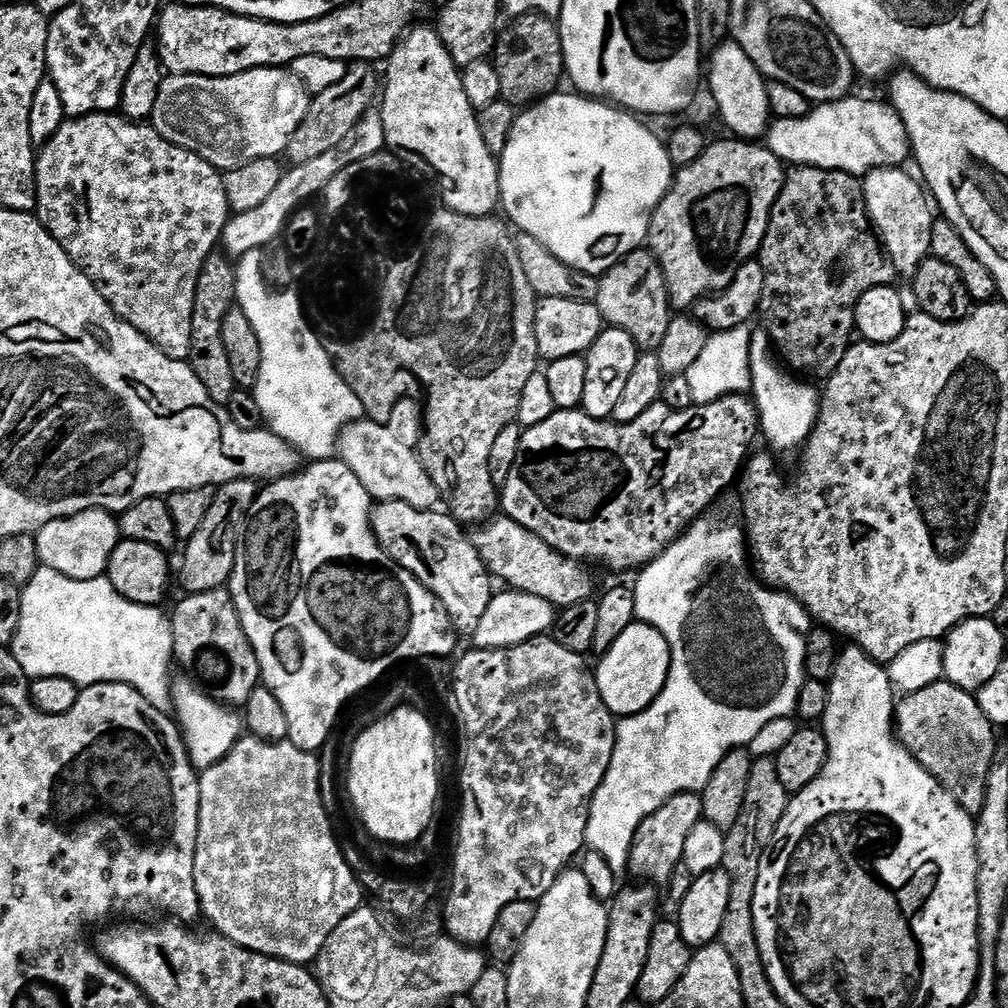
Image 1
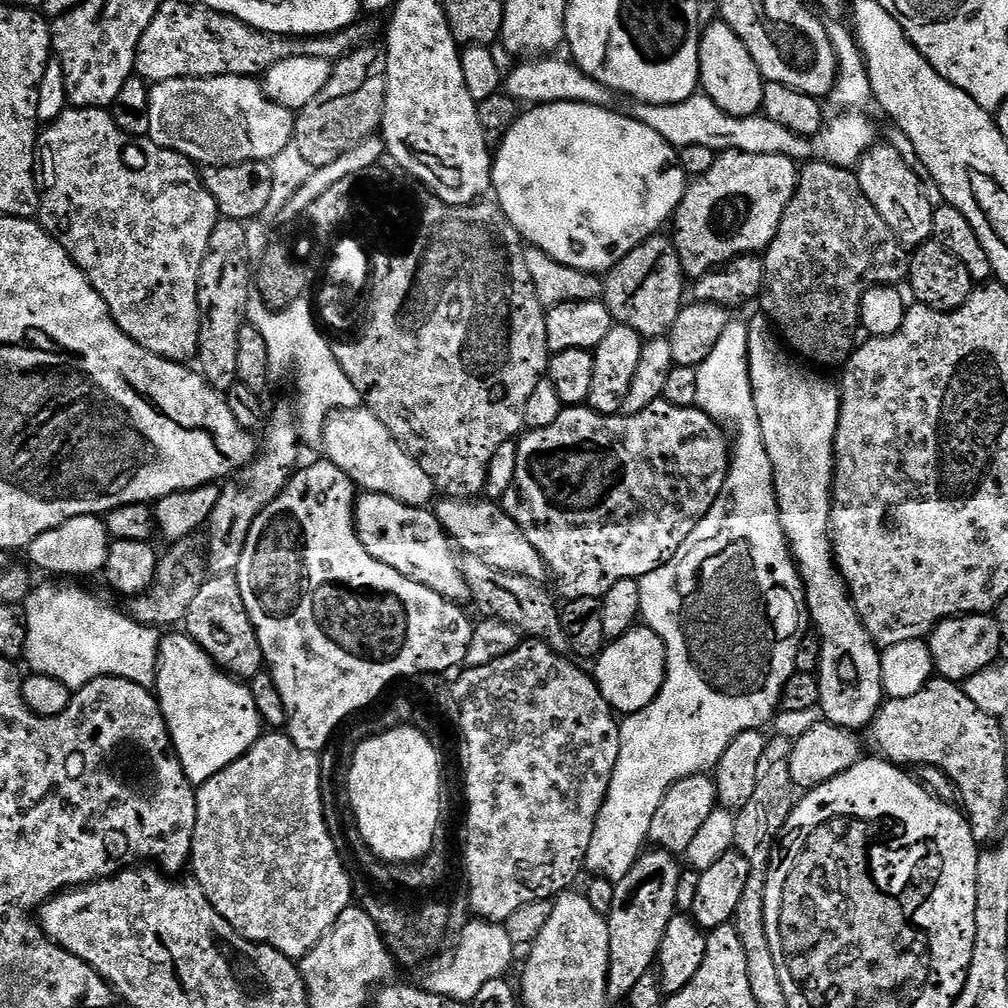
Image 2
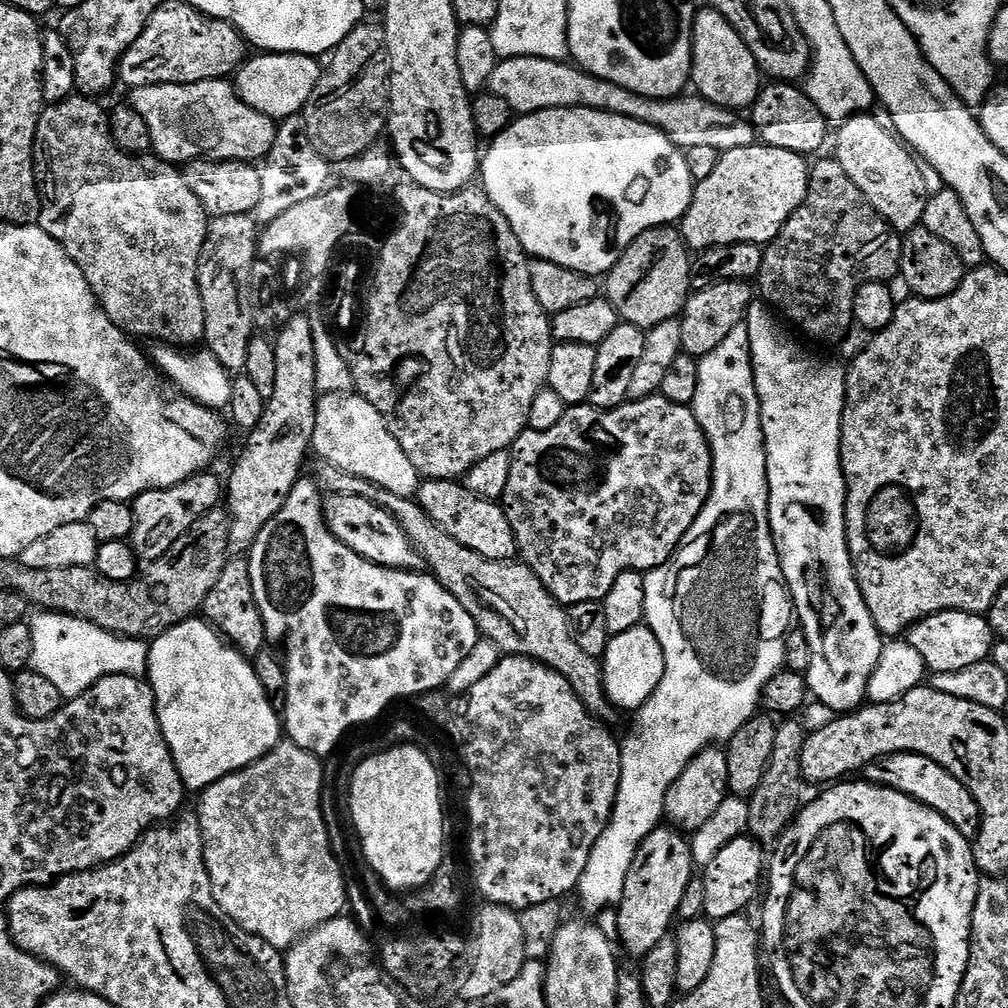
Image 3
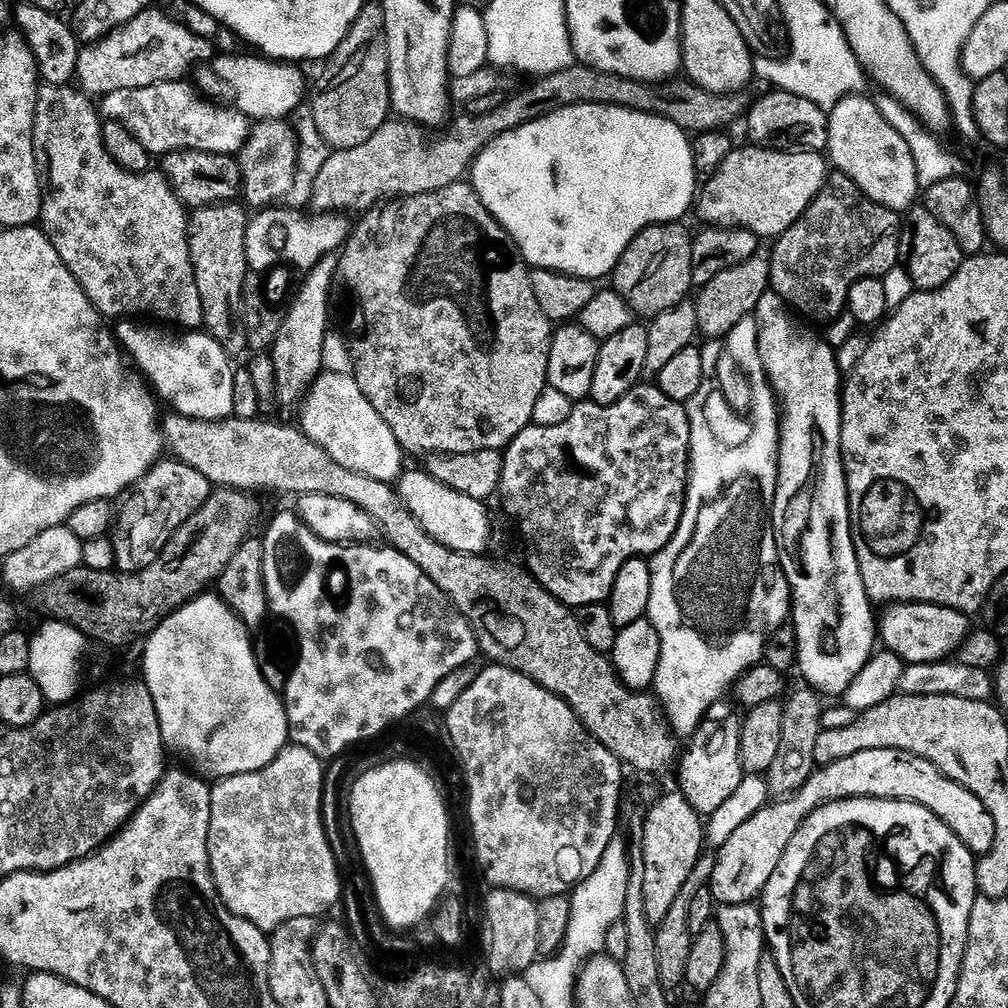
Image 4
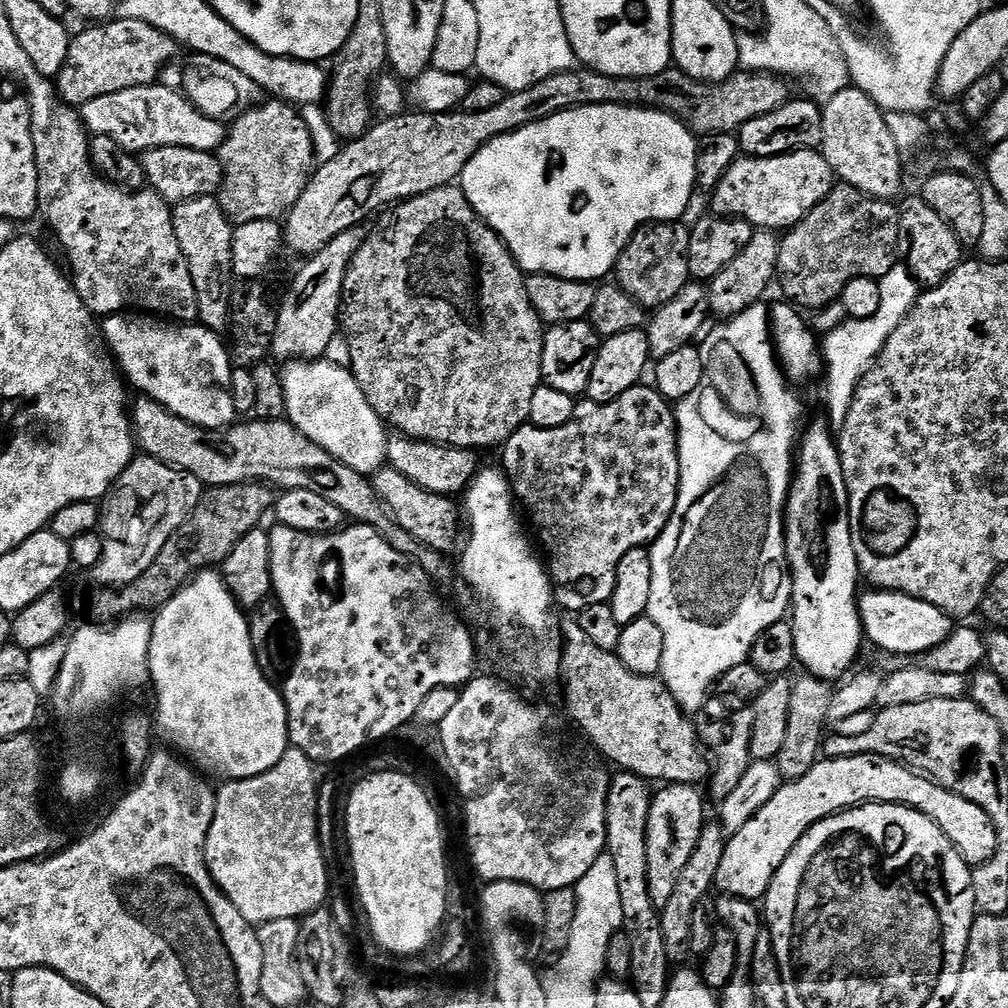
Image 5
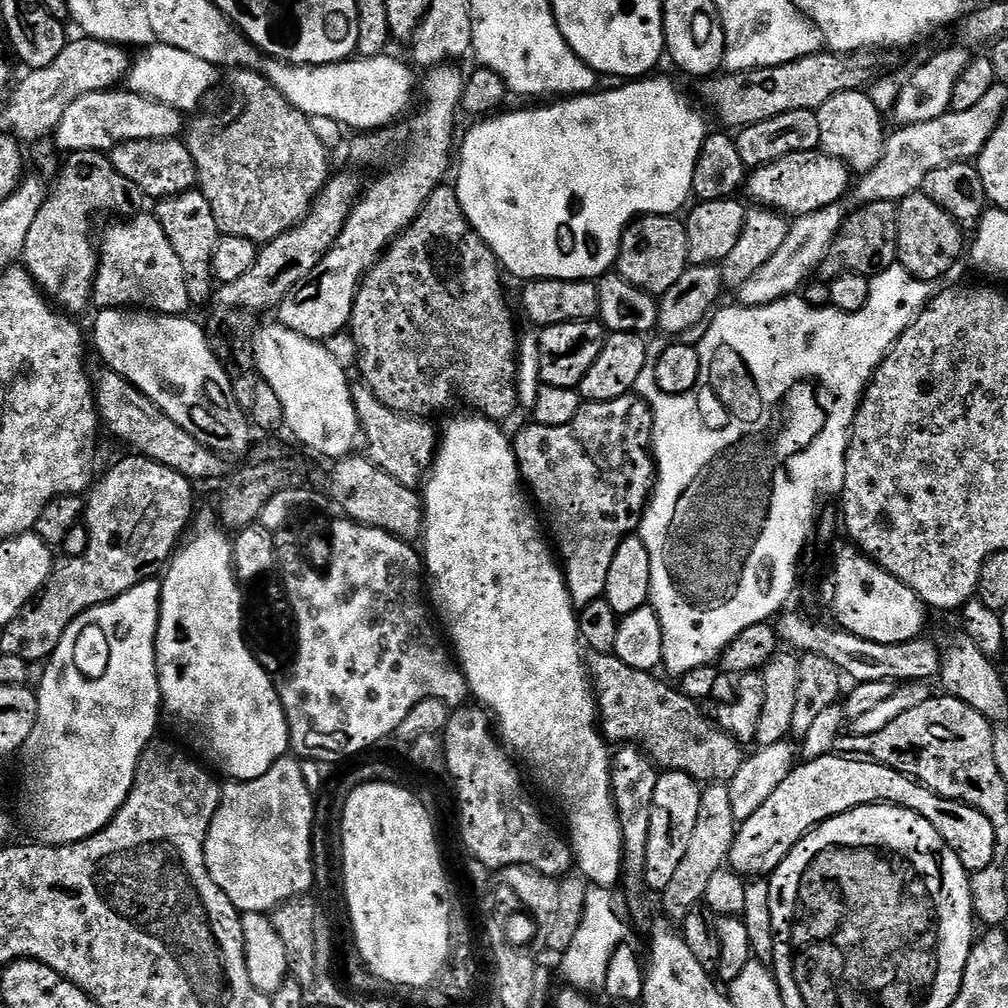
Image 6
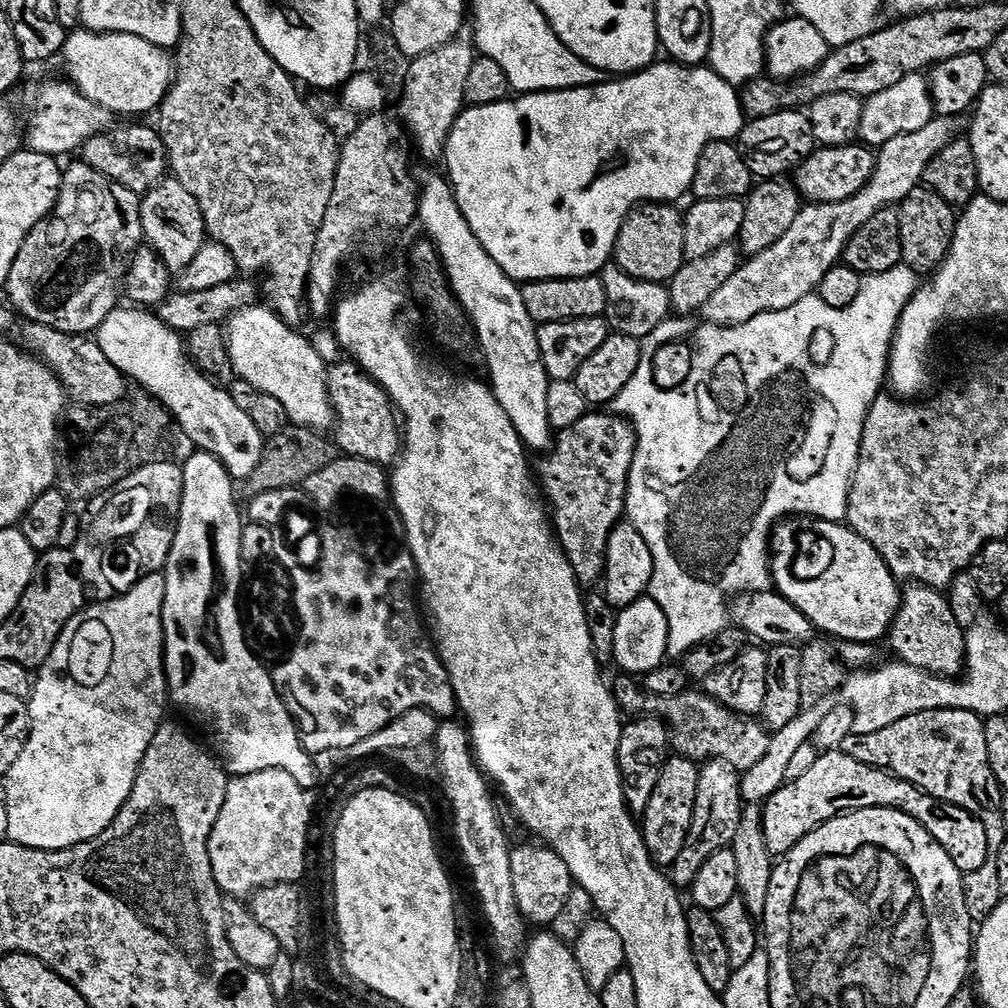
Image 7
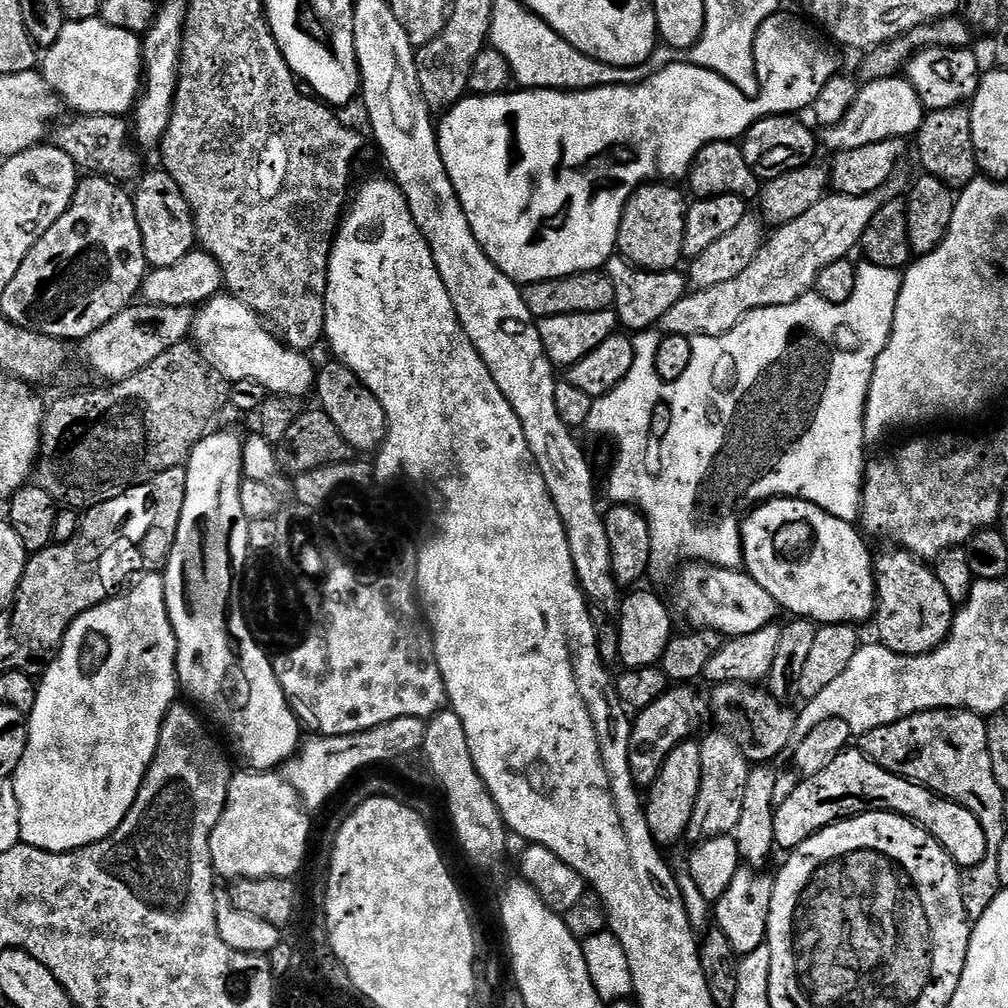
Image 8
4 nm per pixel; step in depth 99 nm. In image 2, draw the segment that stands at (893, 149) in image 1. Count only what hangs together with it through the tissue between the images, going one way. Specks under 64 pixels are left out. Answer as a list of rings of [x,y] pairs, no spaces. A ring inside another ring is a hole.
[[[703,94],[679,100],[673,104],[645,104],[636,102],[631,105],[633,120],[650,126],[665,142],[679,150],[686,146],[710,146],[717,154],[721,152],[749,152],[750,154],[778,154],[789,156],[797,162],[816,161],[836,164],[849,170],[859,165],[862,157],[877,143],[876,128],[872,120],[860,110],[844,110],[829,119],[810,137],[799,136],[786,126],[778,126],[770,117],[763,114],[755,116],[731,116]]]

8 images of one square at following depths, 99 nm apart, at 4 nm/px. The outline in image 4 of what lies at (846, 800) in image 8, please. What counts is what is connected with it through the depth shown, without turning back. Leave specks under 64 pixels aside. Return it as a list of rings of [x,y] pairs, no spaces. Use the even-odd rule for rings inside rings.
[[[862,750],[861,753],[854,754],[850,758],[842,758],[841,761],[834,762],[832,765],[817,767],[812,777],[794,795],[769,803],[734,831],[726,844],[715,853],[716,865],[710,881],[713,901],[720,906],[759,901],[764,895],[766,882],[770,882],[771,876],[778,870],[778,862],[782,862],[782,854],[786,854],[786,846],[790,838],[798,834],[798,830],[804,824],[804,819],[814,809],[821,808],[823,804],[830,804],[834,800],[853,800],[863,796],[871,800],[901,800],[930,810],[930,814],[938,817],[960,839],[962,846],[966,846],[966,850],[970,850],[977,858],[985,856],[990,846],[994,846],[994,817],[991,816],[990,810],[986,810],[986,806],[982,806],[982,801],[976,798],[966,786],[959,785],[946,774],[942,774],[942,770],[934,766],[934,762],[926,758],[918,758],[918,754],[910,754],[906,750]]]

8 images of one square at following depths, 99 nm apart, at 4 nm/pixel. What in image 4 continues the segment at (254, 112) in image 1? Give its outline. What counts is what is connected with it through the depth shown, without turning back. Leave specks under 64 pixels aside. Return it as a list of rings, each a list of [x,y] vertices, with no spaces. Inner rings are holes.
[[[188,82],[155,84],[138,90],[114,90],[114,94],[103,97],[102,112],[107,119],[126,126],[156,158],[186,150],[236,156],[243,150],[250,131],[247,116],[232,106],[223,108],[220,104],[203,100]]]

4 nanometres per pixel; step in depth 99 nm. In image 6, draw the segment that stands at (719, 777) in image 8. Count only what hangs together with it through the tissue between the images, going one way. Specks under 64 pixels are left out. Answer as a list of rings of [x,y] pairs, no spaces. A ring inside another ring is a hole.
[[[727,783],[707,785],[702,791],[702,806],[698,806],[698,822],[694,825],[690,846],[686,850],[686,855],[682,857],[682,862],[678,862],[678,870],[670,886],[666,886],[662,893],[665,912],[663,915],[669,921],[684,921],[693,906],[703,901],[711,875],[725,867],[737,827],[738,821],[734,816]]]

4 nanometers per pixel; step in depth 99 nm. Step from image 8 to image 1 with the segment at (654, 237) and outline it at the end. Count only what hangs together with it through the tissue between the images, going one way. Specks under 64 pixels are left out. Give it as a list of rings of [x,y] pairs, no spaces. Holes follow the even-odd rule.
[[[650,250],[631,252],[625,260],[620,260],[605,272],[600,277],[598,298],[594,303],[611,327],[626,330],[644,352],[660,349],[674,315],[663,266]]]

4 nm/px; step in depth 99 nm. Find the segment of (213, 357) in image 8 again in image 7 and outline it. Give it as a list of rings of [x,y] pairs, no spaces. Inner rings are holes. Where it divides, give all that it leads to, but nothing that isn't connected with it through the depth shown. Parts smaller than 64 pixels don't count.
[[[271,307],[243,308],[226,324],[228,362],[239,379],[250,382],[250,386],[265,396],[278,398],[278,402],[286,406],[293,425],[328,430],[334,424],[328,397],[328,368],[322,358],[318,358],[311,339],[300,334],[297,329],[289,328]]]

